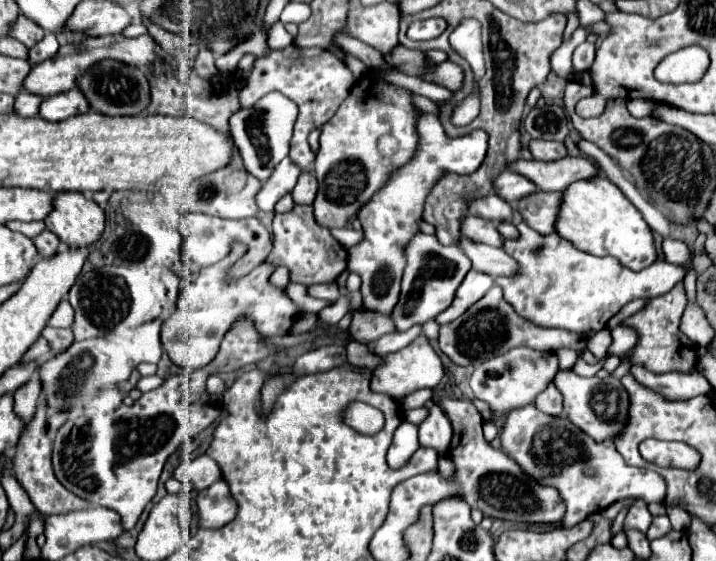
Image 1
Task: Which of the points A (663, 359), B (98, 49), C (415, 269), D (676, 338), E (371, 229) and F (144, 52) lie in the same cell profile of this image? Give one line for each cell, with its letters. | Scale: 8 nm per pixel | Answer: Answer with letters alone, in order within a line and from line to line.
A D
B F
C
E

